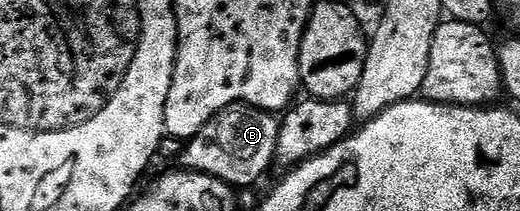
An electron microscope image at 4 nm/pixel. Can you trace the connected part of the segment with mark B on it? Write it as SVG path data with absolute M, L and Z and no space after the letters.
M230 104L228 108L218 112L192 140L186 141L184 152L178 156L178 163L188 172L209 174L213 178L224 180L236 190L242 190L250 184L257 183L270 168L273 168L279 145L280 123L280 117L274 112L254 108L251 104Z

